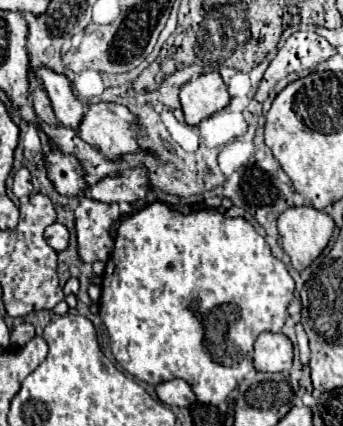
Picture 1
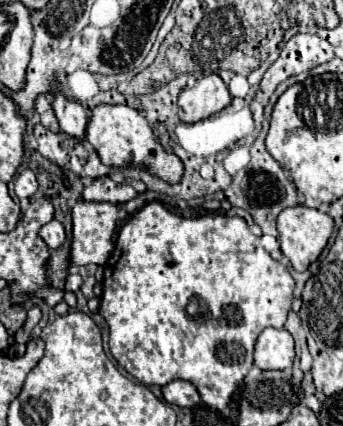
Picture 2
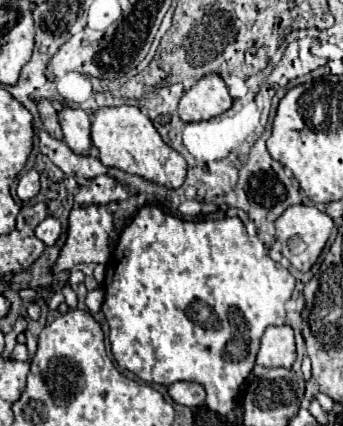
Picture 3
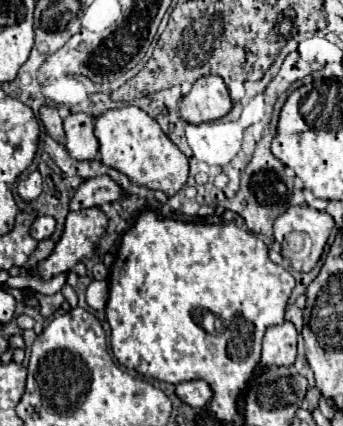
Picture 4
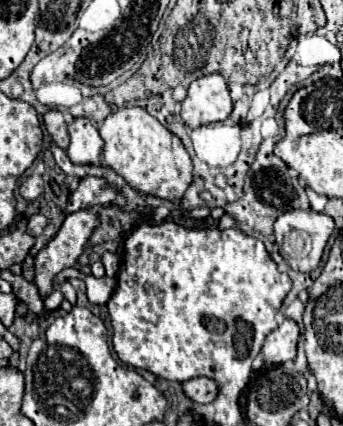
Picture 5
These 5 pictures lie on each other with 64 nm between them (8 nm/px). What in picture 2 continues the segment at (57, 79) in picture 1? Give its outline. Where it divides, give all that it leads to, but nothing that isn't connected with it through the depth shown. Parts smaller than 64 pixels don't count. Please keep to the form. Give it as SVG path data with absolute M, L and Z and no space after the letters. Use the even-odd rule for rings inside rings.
M54 92L54 102L52 102L52 108L56 112L56 118L60 122L60 130L80 142L86 142L84 140L84 128L88 124L88 110L78 104L78 102L72 102L72 100L66 100L66 96Z

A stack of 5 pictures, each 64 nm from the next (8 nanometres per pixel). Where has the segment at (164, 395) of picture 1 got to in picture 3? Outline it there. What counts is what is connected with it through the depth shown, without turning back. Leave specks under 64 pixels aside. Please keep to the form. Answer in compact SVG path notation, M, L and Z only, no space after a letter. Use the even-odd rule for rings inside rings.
M176 382L176 384L172 384L168 390L170 390L170 396L172 396L178 404L190 406L190 408L200 406L200 404L204 402L204 398L206 398L204 388L202 388L200 384L196 384L196 382Z

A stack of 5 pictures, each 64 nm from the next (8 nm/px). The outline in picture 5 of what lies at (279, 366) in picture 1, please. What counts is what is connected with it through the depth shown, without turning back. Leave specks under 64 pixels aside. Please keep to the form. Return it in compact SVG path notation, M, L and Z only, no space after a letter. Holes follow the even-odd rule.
M284 318L284 322L280 322L278 328L266 336L266 342L262 346L264 360L270 364L284 364L288 360L294 360L298 338L300 338L298 324L290 318Z

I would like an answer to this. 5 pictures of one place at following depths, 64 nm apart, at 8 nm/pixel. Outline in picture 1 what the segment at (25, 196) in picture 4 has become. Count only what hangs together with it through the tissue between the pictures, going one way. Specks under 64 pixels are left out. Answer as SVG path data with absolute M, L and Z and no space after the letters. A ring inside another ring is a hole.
M20 168L16 174L14 174L14 186L12 186L12 192L22 198L22 196L30 196L32 194L32 182L30 182L30 172L26 168Z

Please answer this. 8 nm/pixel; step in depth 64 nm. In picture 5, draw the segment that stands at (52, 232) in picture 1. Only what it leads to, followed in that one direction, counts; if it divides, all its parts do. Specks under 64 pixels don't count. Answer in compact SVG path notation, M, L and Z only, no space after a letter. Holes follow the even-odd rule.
M32 214L32 216L28 216L26 232L32 234L32 236L38 236L38 234L44 230L46 224L48 224L48 218L46 218L46 216L42 216L42 214Z

